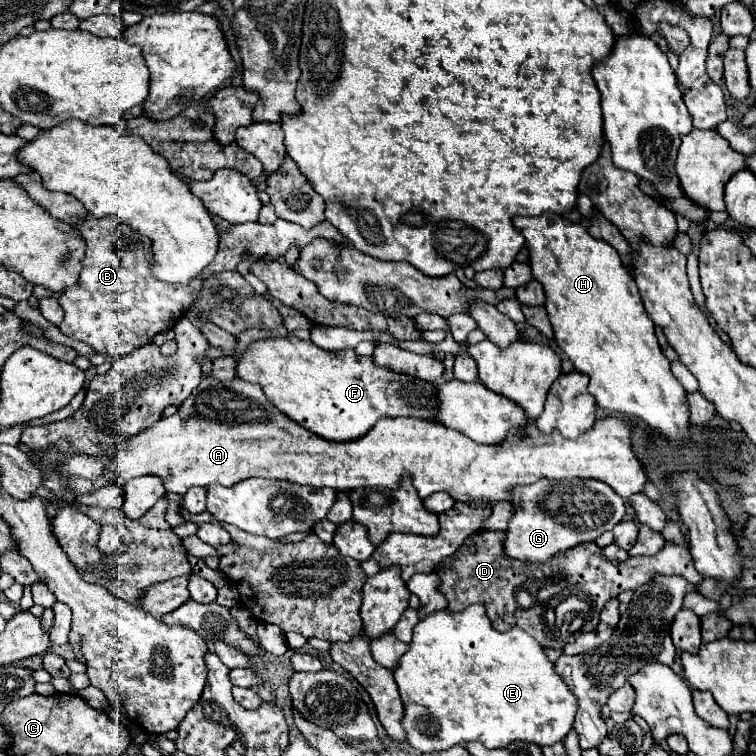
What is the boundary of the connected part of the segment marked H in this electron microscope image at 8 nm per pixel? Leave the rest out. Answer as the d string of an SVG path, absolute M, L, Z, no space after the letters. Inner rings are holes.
M543 213L539 217L513 217L515 229L525 237L529 249L529 267L533 279L545 289L545 309L551 319L555 341L563 353L573 361L579 373L589 375L589 393L597 405L619 415L641 417L651 431L669 439L689 441L689 407L685 405L685 389L671 373L671 363L661 353L655 325L647 317L637 285L631 273L623 267L621 257L609 243L593 239L581 223L563 219L557 213Z

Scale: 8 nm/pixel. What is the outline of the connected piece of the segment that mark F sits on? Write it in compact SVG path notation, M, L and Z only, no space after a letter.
M295 335L253 341L237 359L235 365L237 379L259 383L263 387L265 397L273 403L283 415L289 415L301 427L321 435L323 439L333 441L351 441L361 437L361 433L369 431L381 417L419 417L435 421L435 385L419 379L411 379L407 375L385 371L383 367L373 365L371 357L359 357L353 349L345 351L325 351L313 341L301 341Z

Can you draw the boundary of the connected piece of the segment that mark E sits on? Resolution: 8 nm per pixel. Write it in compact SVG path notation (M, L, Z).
M481 603L471 605L465 611L455 611L455 613L447 613L447 609L435 611L433 615L427 615L425 619L421 619L417 623L417 627L413 629L413 639L409 643L409 649L401 655L401 659L397 661L397 667L393 669L393 679L399 685L399 693L401 693L401 699L405 703L403 727L407 731L407 741L419 753L445 751L445 749L449 749L449 747L453 747L457 743L467 743L467 741L481 741L489 749L507 747L513 741L529 741L529 743L537 743L539 747L553 745L557 741L563 741L565 735L573 729L573 719L575 719L575 713L577 713L577 701L573 699L573 693L569 691L569 687L565 687L565 683L561 681L561 677L553 671L553 663L543 653L543 647L529 633L525 633L523 629L517 629L515 627L515 629L505 631L505 633L495 631L491 627L491 621L485 615L485 607Z

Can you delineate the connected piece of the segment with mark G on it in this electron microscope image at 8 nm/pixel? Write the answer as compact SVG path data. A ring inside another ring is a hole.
M539 479L533 485L513 491L515 517L509 521L505 553L521 561L549 561L555 553L567 551L579 543L595 541L625 515L625 503L609 485L595 479Z

